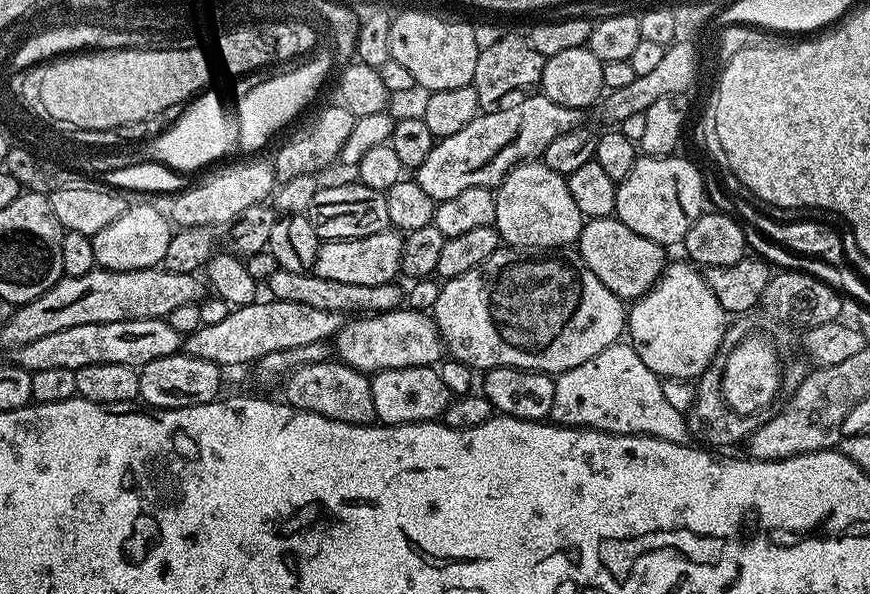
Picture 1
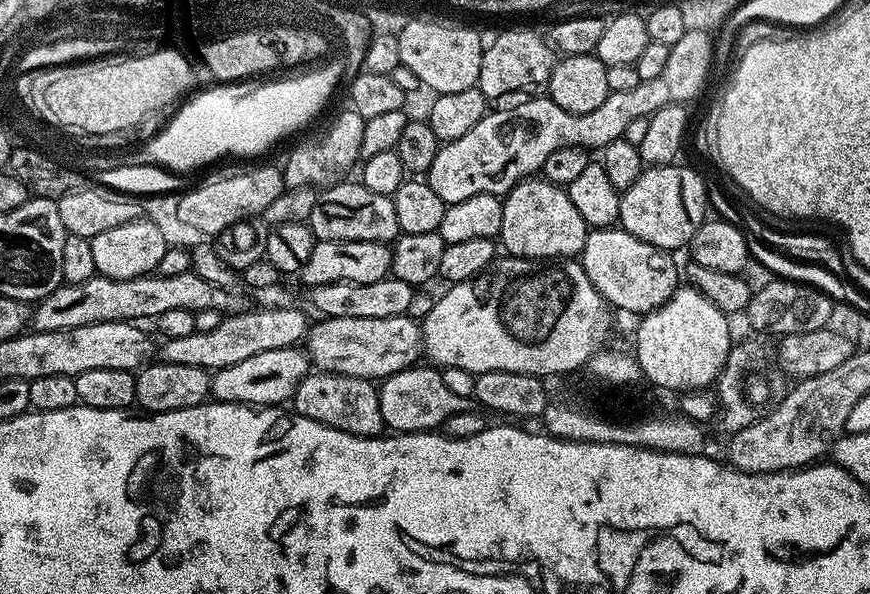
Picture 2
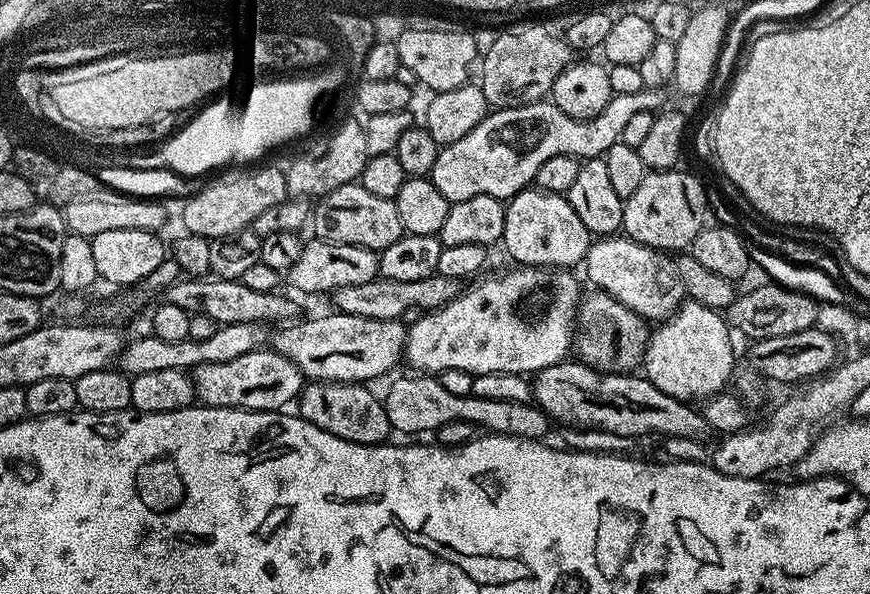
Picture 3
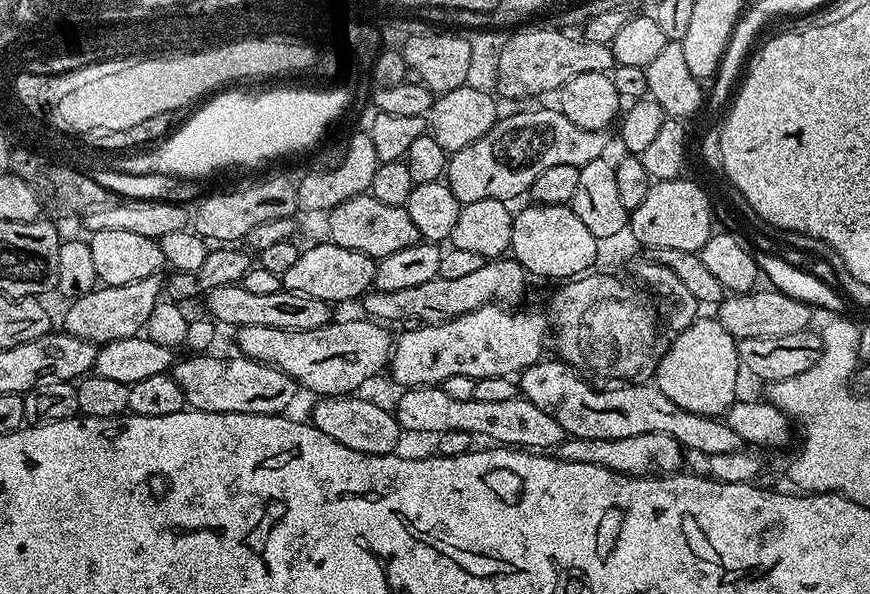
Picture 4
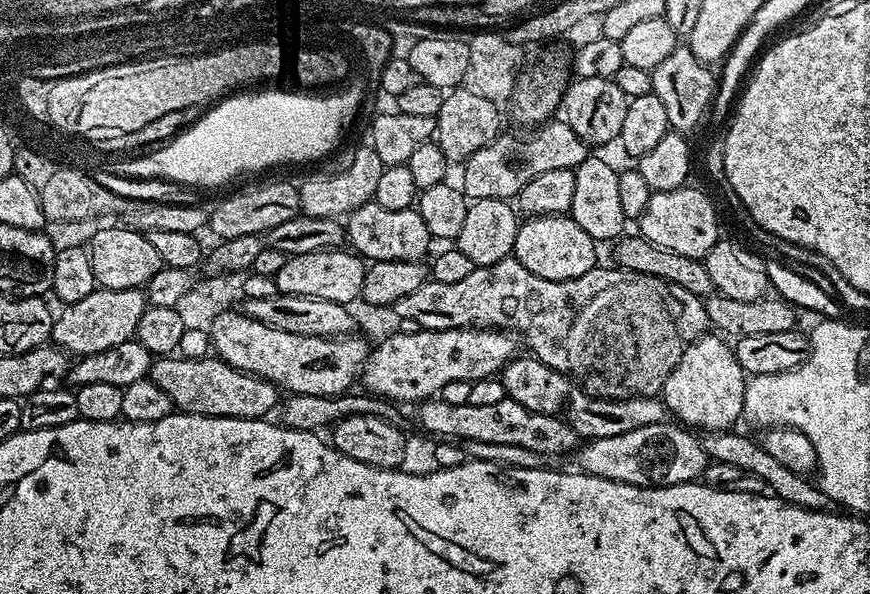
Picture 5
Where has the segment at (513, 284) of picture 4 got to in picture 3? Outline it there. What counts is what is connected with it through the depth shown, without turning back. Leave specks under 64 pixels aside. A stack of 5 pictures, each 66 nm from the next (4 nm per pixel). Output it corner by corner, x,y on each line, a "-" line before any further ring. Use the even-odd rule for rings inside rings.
434,275
430,278
418,278
418,282
394,282
377,278
370,282
361,282
358,286
344,286
331,293
331,307
337,312
345,312
346,314
358,314
358,318
378,318
379,320
398,320
402,314
406,314
406,310
422,310
423,312
434,312
437,308
444,308
453,298
460,295
462,291
461,281
454,278
446,278
445,276

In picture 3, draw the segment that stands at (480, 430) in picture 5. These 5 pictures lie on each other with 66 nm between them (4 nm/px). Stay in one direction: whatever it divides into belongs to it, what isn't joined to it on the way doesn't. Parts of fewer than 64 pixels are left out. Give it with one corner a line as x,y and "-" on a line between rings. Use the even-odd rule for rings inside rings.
408,374
393,379
390,394
384,402
386,418
390,418
393,429
399,432
435,433
436,429
446,426
446,422
465,420
475,424
477,429
487,430
497,436
513,436
523,440
543,441
550,427
548,415
537,408
535,403
518,404
512,402
490,402
488,398
459,396
449,394
432,374

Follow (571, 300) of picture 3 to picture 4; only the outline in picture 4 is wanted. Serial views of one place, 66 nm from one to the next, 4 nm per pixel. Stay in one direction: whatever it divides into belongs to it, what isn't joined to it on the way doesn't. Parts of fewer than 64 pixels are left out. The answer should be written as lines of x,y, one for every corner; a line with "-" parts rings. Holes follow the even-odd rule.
493,302
475,308
473,312
462,314
453,320
441,324
421,324
418,330
401,331
395,337
394,347
390,357
390,375
401,389
423,388
425,386
440,386
446,378
454,374
468,376
477,381
487,376
515,377
526,366
541,359
545,355
544,339
550,336
550,320
534,309
528,308
525,312
511,312
511,307
501,306

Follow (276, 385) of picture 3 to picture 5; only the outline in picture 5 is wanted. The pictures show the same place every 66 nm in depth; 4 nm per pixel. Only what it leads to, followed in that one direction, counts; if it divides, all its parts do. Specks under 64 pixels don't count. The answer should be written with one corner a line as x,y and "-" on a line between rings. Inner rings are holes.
179,354
153,359
150,379
154,382
154,386
158,386
158,390
163,390
170,397
173,409
190,416
221,416
222,418
258,420
267,417
268,411
272,407
273,411
282,400
281,389
269,380
263,380
261,376
238,370
212,354
204,356
201,360
186,358

